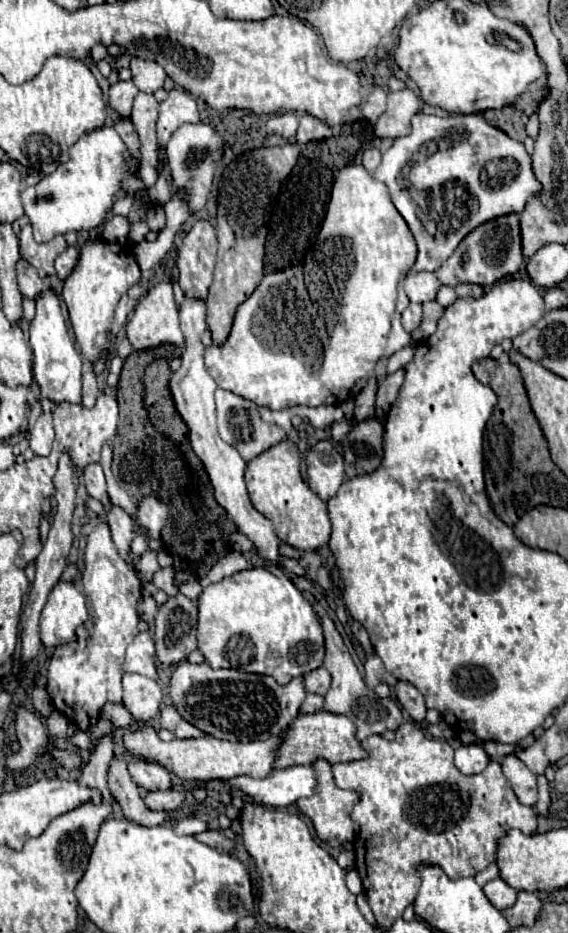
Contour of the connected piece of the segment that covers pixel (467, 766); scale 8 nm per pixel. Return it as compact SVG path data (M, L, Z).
M468 744L468 746L460 746L456 750L456 758L454 764L462 774L480 774L486 766L488 766L490 758L484 752L484 748L480 744Z

